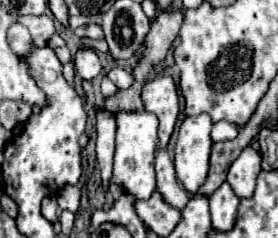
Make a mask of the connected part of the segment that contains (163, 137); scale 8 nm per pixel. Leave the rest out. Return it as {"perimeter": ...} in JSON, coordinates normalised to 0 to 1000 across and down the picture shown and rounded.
{"perimeter":[[[594,311],[529,345],[514,361],[507,420],[514,420],[514,454],[572,496],[572,613],[594,622],[644,479],[644,412],[622,328]]]}

